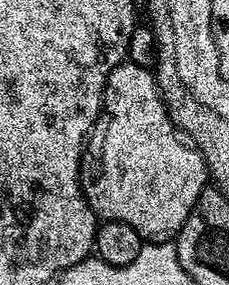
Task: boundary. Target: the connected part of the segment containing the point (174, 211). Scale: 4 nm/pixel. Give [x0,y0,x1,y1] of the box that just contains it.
[83,62,210,241]

